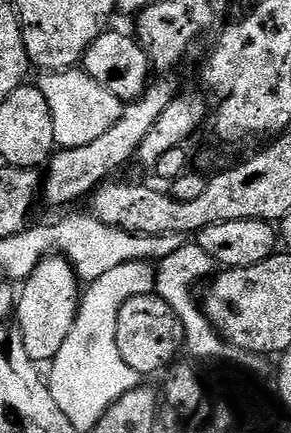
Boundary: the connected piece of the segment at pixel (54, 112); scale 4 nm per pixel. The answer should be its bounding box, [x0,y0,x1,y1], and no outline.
[38,67,122,148]

